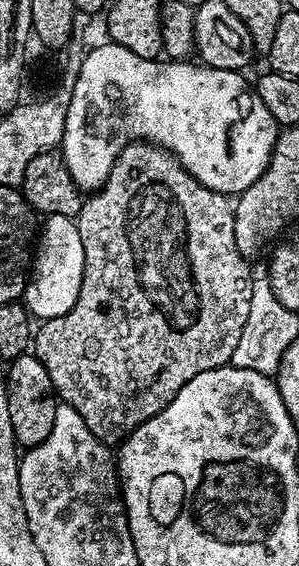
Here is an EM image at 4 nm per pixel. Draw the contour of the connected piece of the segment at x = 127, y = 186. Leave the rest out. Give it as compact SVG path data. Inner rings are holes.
M151 142L127 144L122 154L118 154L106 182L81 203L80 214L75 217L75 222L78 234L82 234L82 250L86 254L82 290L78 290L78 302L74 302L69 312L58 318L45 320L35 329L34 354L42 362L42 366L46 366L46 374L50 374L50 382L57 397L78 410L78 414L82 414L82 422L86 422L89 430L104 441L105 445L112 446L123 441L139 424L154 418L154 414L161 412L176 397L178 390L182 390L182 386L190 382L190 378L195 378L206 370L225 367L231 361L234 350L238 347L238 338L242 338L242 326L246 326L246 318L250 314L250 298L254 294L249 261L234 242L235 217L233 201L225 193L202 186L202 182L195 180L176 161L175 156Z

